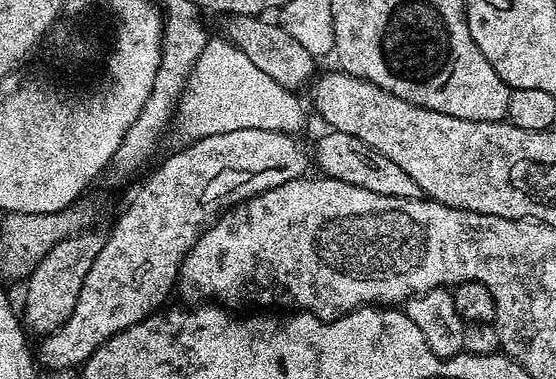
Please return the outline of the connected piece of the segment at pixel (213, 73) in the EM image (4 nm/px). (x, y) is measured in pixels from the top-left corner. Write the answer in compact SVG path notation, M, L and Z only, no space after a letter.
M210 37L206 41L175 106L175 122L181 125L186 139L235 132L239 128L263 128L296 135L305 118L297 103L298 95L275 84L275 80L259 72L259 68L255 68L255 64L251 64L237 46L221 38Z

